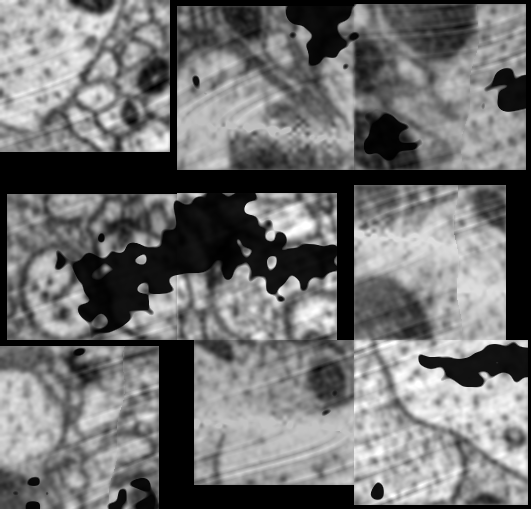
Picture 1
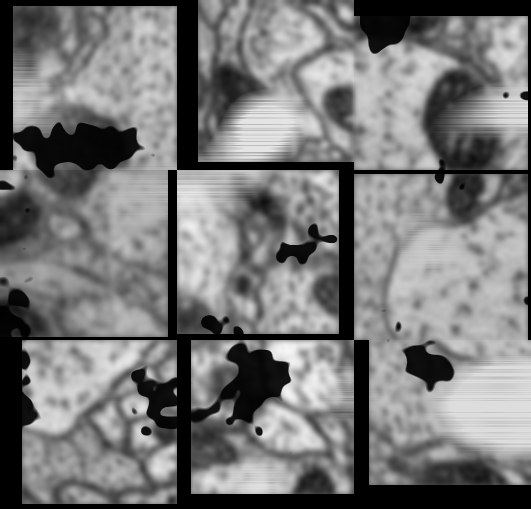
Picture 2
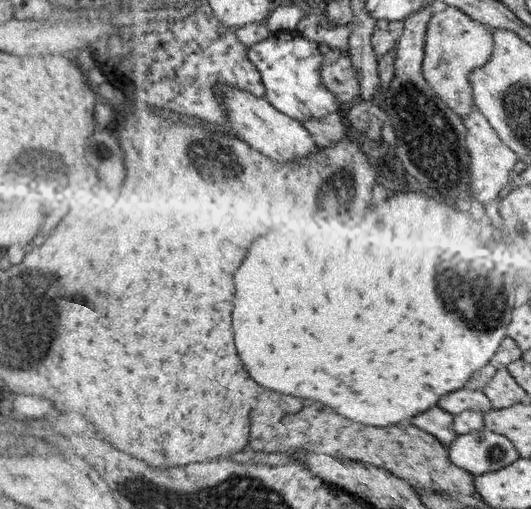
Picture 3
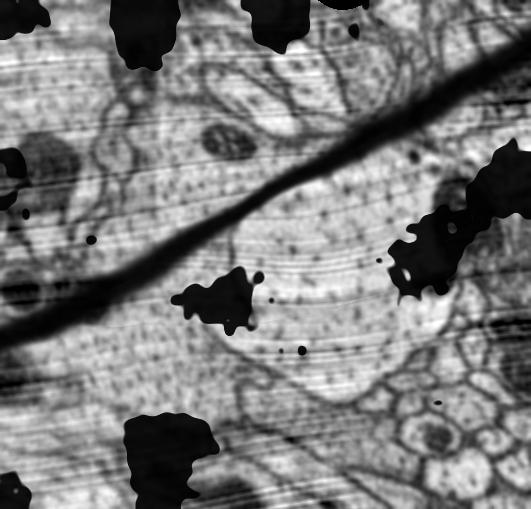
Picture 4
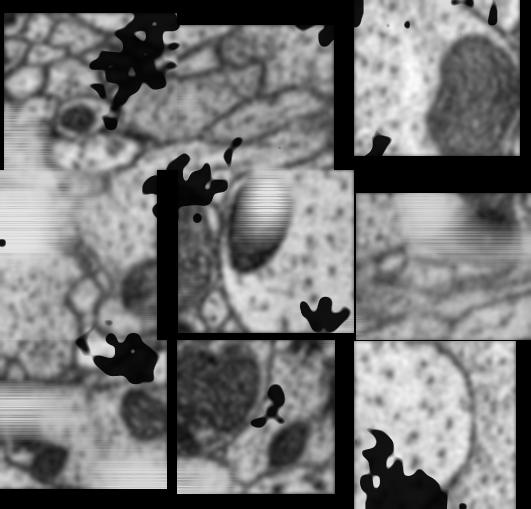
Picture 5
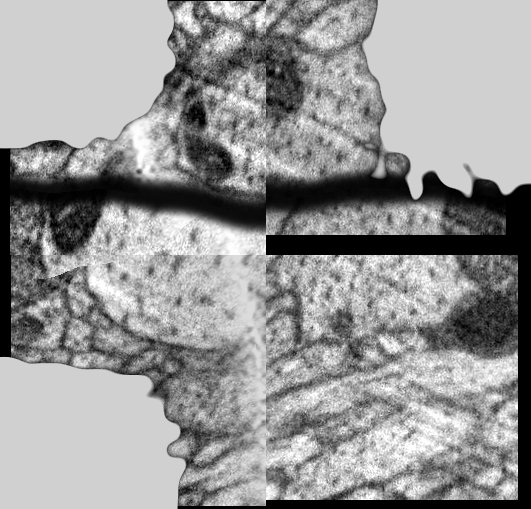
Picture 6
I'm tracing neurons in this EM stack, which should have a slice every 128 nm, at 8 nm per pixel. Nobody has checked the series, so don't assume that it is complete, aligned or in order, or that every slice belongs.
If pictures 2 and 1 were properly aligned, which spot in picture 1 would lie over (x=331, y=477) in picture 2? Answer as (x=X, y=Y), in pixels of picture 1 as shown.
(x=338, y=347)

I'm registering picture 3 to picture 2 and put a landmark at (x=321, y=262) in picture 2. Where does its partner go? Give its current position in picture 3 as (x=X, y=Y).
(x=181, y=138)

